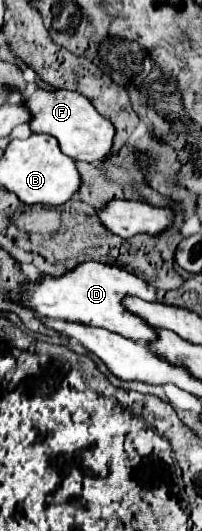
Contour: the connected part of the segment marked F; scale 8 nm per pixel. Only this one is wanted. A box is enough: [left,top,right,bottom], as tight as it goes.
[26,90,114,166]

